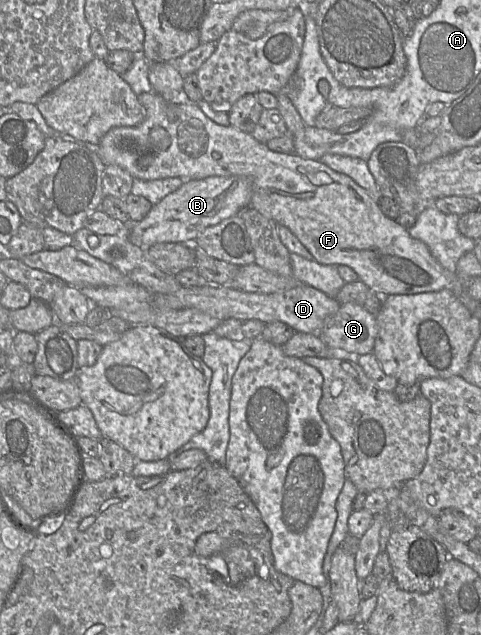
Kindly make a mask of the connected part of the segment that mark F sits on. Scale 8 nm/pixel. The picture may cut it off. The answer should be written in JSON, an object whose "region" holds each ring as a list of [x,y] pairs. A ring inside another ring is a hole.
{"region":[[[151,92],[142,93],[137,96],[140,104],[145,108],[145,118],[137,126],[120,126],[110,129],[100,140],[99,144],[95,146],[95,150],[107,166],[110,164],[117,165],[126,170],[133,178],[141,180],[155,180],[171,177],[179,177],[184,180],[204,179],[209,176],[245,176],[251,179],[253,185],[253,193],[249,206],[256,209],[265,217],[273,220],[277,225],[283,225],[290,229],[290,231],[298,238],[298,240],[307,248],[313,255],[314,259],[324,265],[346,265],[352,268],[359,277],[359,280],[364,282],[371,291],[381,295],[382,297],[394,294],[412,295],[425,292],[439,291],[442,289],[450,289],[456,296],[456,282],[457,277],[455,272],[450,272],[444,269],[437,260],[432,256],[427,245],[410,236],[407,229],[402,227],[396,220],[390,219],[383,214],[378,202],[373,200],[366,190],[359,186],[351,177],[346,174],[336,172],[319,160],[311,160],[300,157],[292,153],[279,153],[271,151],[264,143],[257,141],[251,133],[240,131],[232,125],[222,126],[211,119],[209,119],[196,103],[188,102],[186,100],[165,100],[161,95]],[[313,192],[313,196],[302,198],[303,193]]]}

